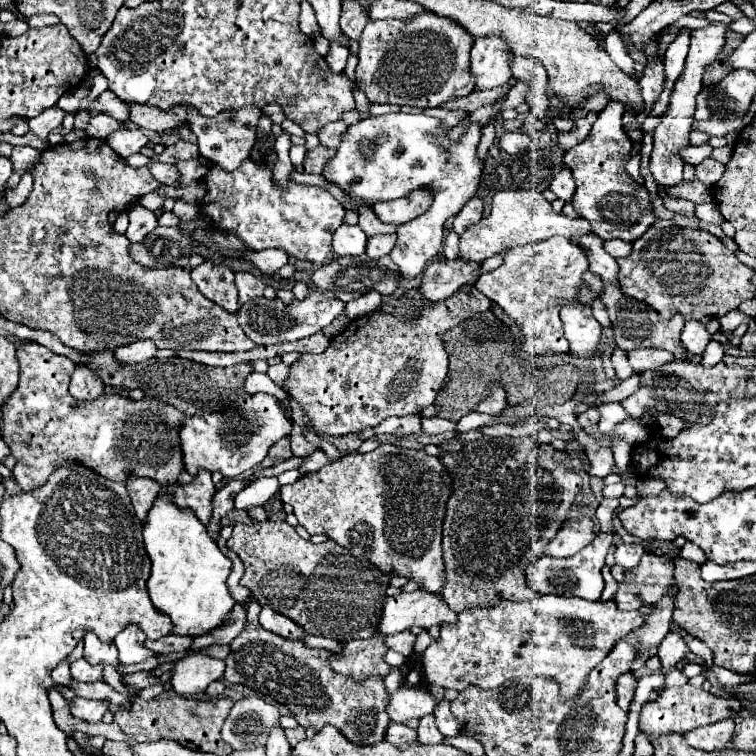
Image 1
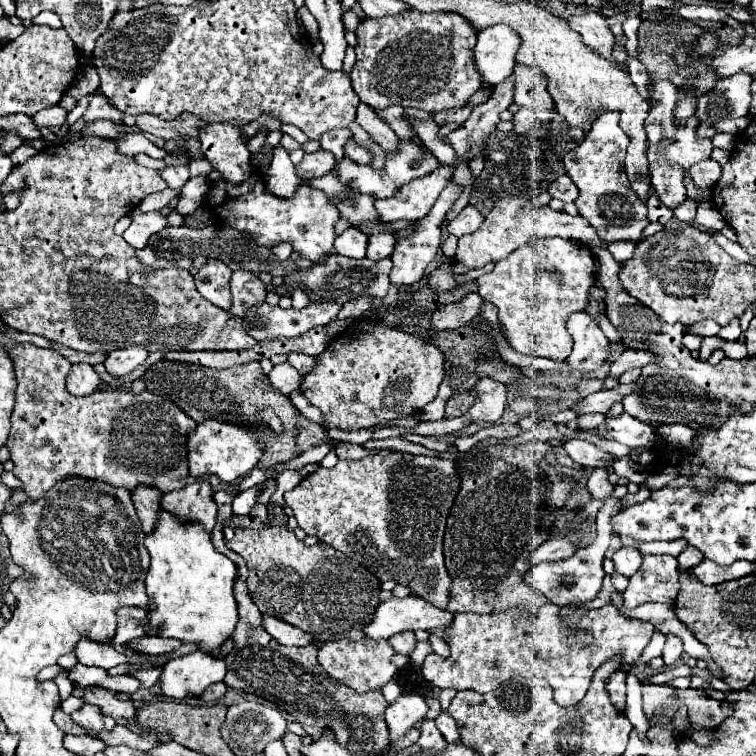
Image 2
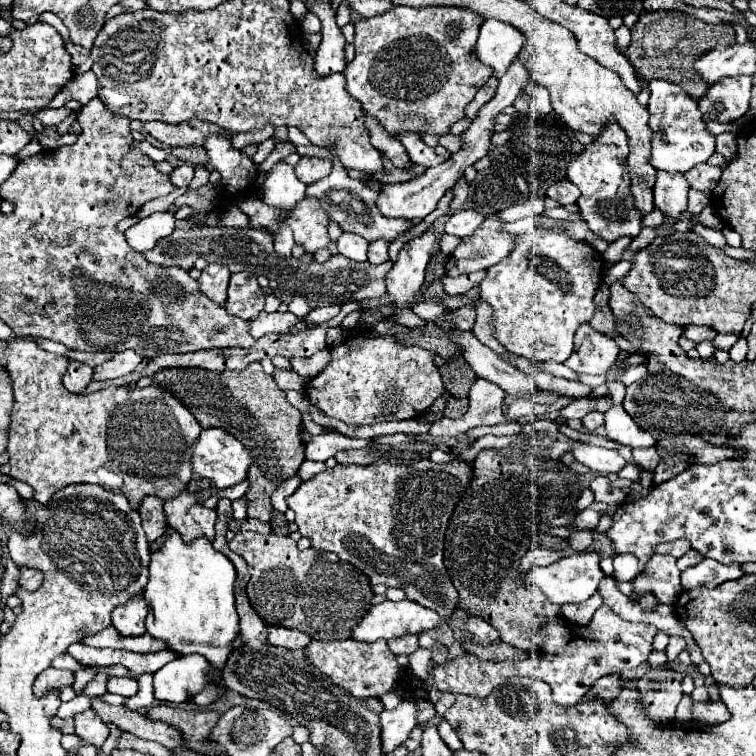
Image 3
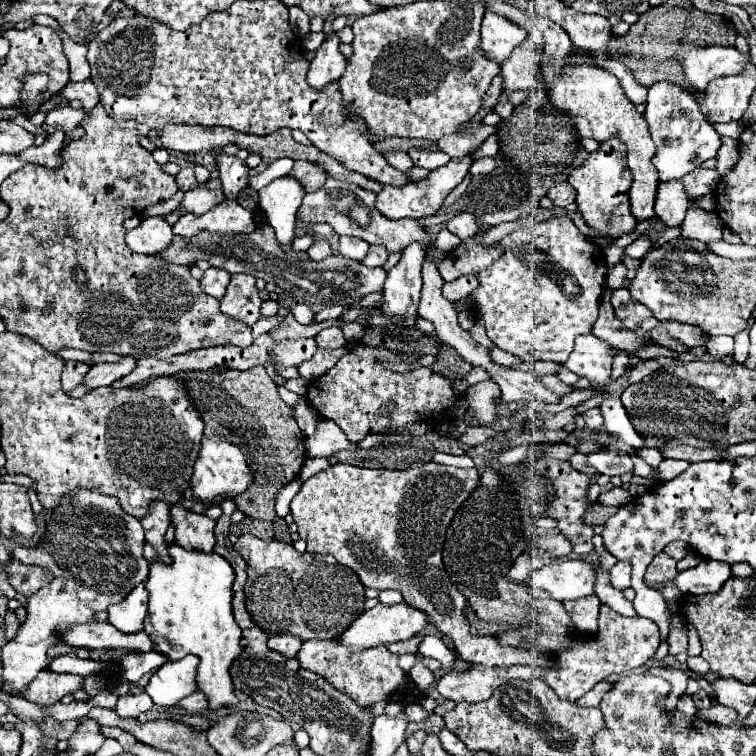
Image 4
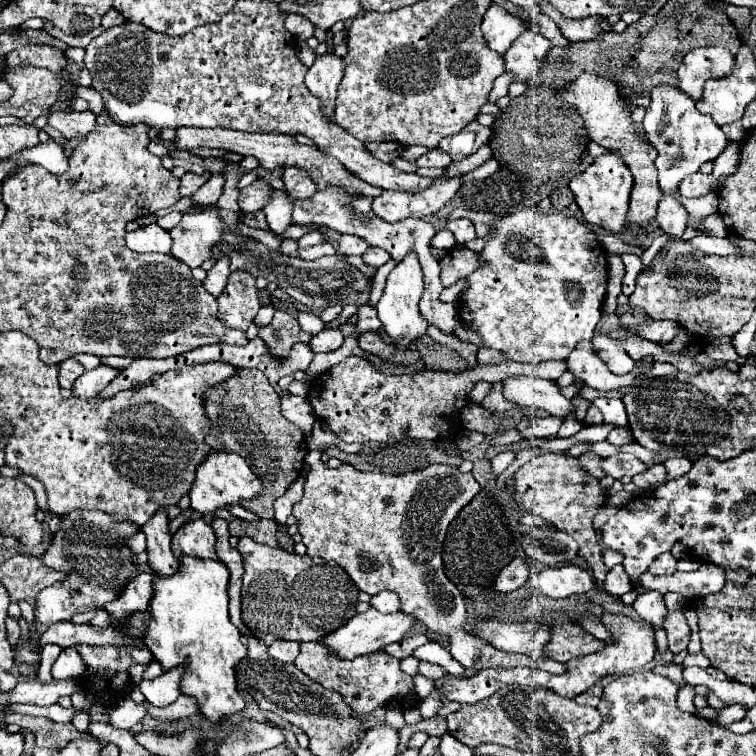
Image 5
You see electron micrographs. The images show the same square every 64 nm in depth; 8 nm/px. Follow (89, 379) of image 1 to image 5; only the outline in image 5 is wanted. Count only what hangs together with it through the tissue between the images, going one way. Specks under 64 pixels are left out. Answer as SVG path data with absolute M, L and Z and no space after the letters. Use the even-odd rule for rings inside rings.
M68 358L66 362L60 364L60 370L58 370L58 382L60 382L62 388L68 388L68 390L70 390L70 386L74 384L74 380L76 380L78 376L82 376L82 374L84 374L84 366L82 366L78 360Z

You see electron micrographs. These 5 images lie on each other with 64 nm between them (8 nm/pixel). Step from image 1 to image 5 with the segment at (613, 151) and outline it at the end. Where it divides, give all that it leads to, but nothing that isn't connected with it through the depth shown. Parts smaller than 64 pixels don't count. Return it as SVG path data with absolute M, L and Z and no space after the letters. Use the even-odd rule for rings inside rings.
M606 152L604 156L598 156L586 168L586 172L574 176L568 188L572 190L576 204L580 206L582 216L590 226L598 226L598 228L618 234L618 232L624 232L626 228L626 212L628 212L632 184L634 184L632 172L628 170L626 164L620 162L620 156L614 152Z

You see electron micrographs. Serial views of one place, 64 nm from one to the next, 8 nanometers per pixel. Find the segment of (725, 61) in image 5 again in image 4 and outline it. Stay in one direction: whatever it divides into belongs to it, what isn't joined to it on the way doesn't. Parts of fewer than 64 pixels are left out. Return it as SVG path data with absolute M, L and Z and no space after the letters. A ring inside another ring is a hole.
M726 46L694 48L692 52L686 54L682 62L682 72L692 90L704 92L710 80L740 74L746 62L748 56L740 54L736 48Z

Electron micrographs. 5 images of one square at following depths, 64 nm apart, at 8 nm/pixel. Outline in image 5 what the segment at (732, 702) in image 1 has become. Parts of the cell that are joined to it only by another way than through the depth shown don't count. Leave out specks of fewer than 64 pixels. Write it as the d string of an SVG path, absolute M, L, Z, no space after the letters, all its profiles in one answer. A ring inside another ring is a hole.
M732 704L724 710L720 710L720 716L718 716L718 722L720 724L732 724L732 722L740 722L746 718L746 708L742 704Z

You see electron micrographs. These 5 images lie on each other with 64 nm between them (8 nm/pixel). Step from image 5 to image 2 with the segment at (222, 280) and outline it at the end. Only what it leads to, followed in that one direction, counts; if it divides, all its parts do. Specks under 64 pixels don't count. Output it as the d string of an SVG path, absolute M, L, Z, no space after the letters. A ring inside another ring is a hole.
M208 260L200 268L194 280L196 280L198 292L206 300L210 300L222 310L228 310L230 308L230 276L232 276L232 270L226 264L218 260Z

